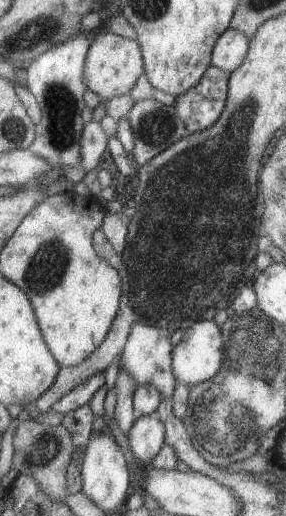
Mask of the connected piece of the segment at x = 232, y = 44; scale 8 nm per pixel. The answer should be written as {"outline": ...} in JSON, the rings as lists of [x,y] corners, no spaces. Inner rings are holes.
{"outline":[[[227,28],[215,42],[212,51],[212,64],[228,74],[236,70],[249,51],[248,38],[242,31]]]}

